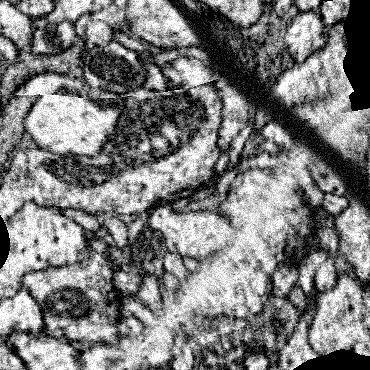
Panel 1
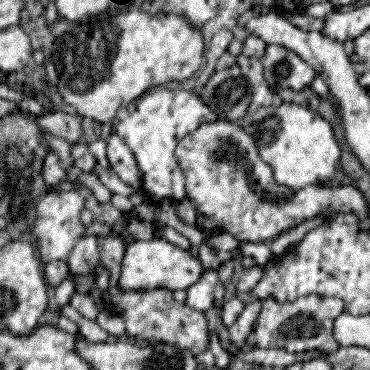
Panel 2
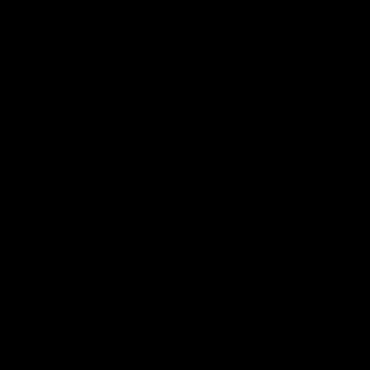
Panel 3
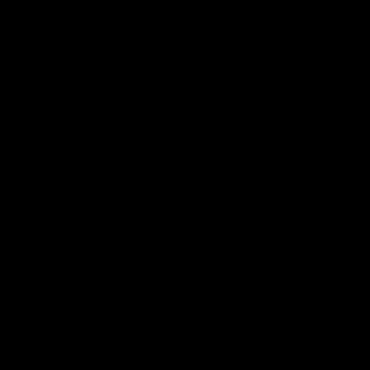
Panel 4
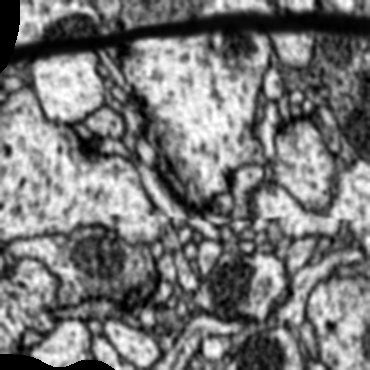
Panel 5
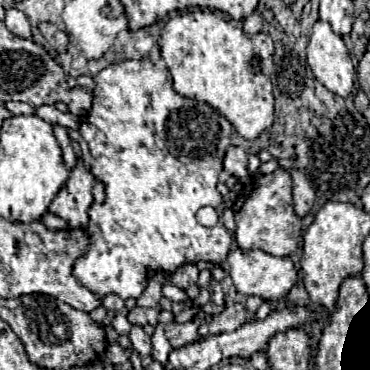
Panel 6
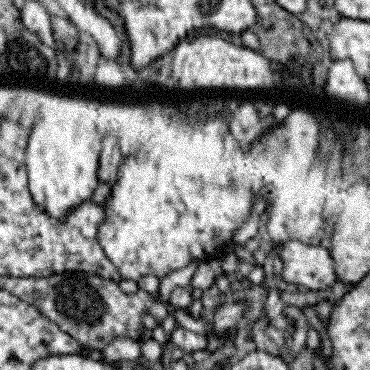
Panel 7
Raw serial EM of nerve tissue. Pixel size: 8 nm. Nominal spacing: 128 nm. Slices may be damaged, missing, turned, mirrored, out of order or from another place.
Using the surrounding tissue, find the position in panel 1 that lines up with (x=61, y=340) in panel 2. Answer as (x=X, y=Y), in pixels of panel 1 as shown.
(x=331, y=291)

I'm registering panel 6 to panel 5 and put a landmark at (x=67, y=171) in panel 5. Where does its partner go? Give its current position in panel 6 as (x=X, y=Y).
(x=25, y=249)

